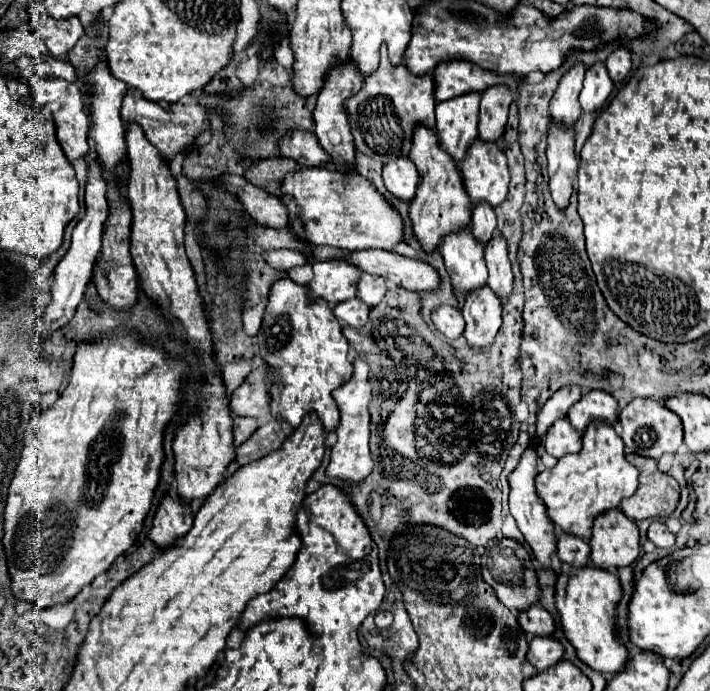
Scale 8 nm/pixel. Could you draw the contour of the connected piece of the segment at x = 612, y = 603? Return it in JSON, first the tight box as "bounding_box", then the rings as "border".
{"bounding_box":[556,534,628,674],"border":[[[570,534],[558,536],[558,558],[564,564],[570,564],[564,568],[564,574],[560,574],[556,582],[556,608],[562,618],[566,638],[576,648],[578,658],[592,670],[602,674],[622,672],[622,666],[626,666],[628,660],[628,650],[622,648],[622,644],[616,640],[614,628],[616,606],[622,598],[622,586],[618,576],[602,572],[598,568],[588,568],[590,562],[588,542]]]}

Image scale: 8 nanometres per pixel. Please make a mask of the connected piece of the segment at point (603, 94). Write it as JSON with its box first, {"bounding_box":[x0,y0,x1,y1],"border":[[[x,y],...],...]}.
{"bounding_box":[580,64,612,112],"border":[[[594,64],[592,68],[586,70],[586,78],[584,78],[584,88],[580,92],[580,104],[582,104],[582,112],[596,112],[600,110],[610,92],[612,92],[612,82],[608,76],[608,70],[604,64]]]}

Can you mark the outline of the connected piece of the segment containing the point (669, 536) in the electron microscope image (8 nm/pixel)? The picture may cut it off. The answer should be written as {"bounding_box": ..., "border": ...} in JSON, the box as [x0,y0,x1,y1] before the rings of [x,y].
{"bounding_box":[648,522,676,548],"border":[[[652,522],[648,528],[648,538],[658,546],[658,548],[672,548],[676,536],[664,526],[664,522]]]}

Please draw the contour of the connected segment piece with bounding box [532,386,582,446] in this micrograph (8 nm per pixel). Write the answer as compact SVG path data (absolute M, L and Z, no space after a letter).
M578 386L572 388L562 388L560 392L556 392L546 404L544 408L538 412L536 424L534 424L534 434L532 434L532 444L534 446L542 446L542 438L548 432L548 428L558 420L564 418L568 408L578 402L578 398L582 396L582 390Z

